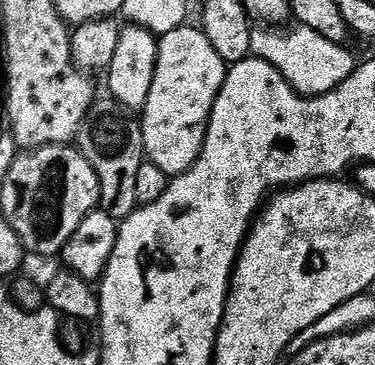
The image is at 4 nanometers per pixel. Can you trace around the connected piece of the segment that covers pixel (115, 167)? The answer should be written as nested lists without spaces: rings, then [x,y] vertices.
[[[110,96],[103,97],[97,97],[93,101],[92,107],[84,114],[84,119],[80,122],[80,127],[74,139],[74,146],[80,151],[81,156],[89,161],[90,167],[94,168],[94,173],[98,176],[98,184],[101,185],[99,209],[104,210],[106,216],[110,216],[119,224],[128,218],[137,207],[138,168],[142,168],[142,164],[146,161],[144,137],[139,121],[129,111],[125,110],[122,104],[118,104]]]

